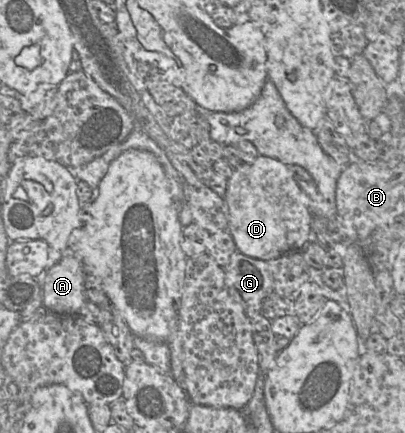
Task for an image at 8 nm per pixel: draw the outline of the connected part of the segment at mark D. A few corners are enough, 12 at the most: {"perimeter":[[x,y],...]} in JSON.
{"perimeter":[[258,155],[224,196],[237,251],[303,250],[312,211],[289,167]]}

